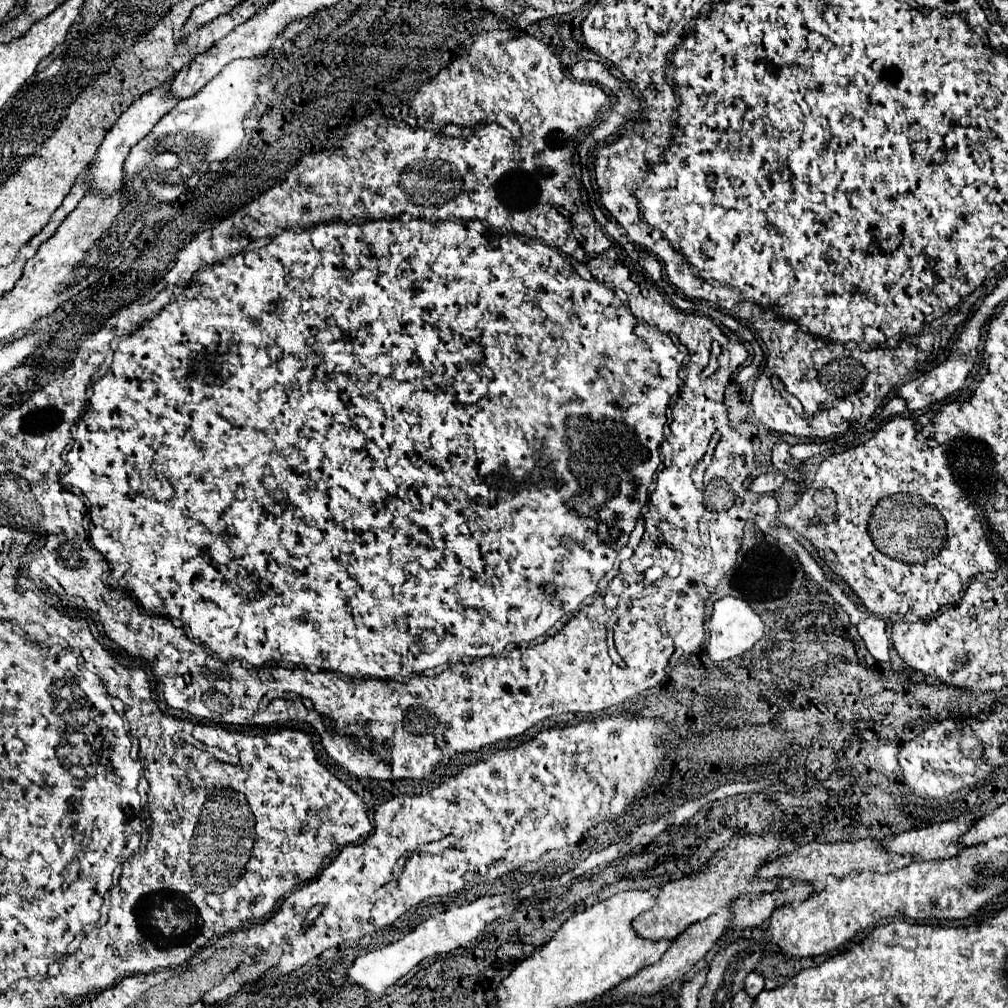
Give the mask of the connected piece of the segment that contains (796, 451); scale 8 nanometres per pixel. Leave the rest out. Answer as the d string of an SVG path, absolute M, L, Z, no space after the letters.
M807 443L807 445L793 445L791 447L791 455L793 457L797 457L797 459L809 459L809 457L813 457L815 453L819 453L821 451L821 447L819 445L815 445L815 443Z

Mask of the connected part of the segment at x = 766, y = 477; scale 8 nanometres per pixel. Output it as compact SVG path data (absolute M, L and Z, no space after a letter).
M771 471L771 473L759 475L751 483L751 491L761 493L761 495L767 495L767 493L775 493L783 483L785 483L785 475L781 471Z

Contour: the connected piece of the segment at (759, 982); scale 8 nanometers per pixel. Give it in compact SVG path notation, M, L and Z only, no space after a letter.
M755 971L749 973L745 979L745 993L751 995L751 999L755 999L761 991L763 991L763 977L757 975Z

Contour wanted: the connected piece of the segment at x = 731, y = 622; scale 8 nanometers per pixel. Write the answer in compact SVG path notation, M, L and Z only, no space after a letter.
M723 597L713 603L713 615L709 621L709 643L705 647L705 653L713 661L725 661L725 659L737 657L749 651L763 637L763 631L765 631L765 625L761 617L751 609L747 601L735 599L735 597Z

